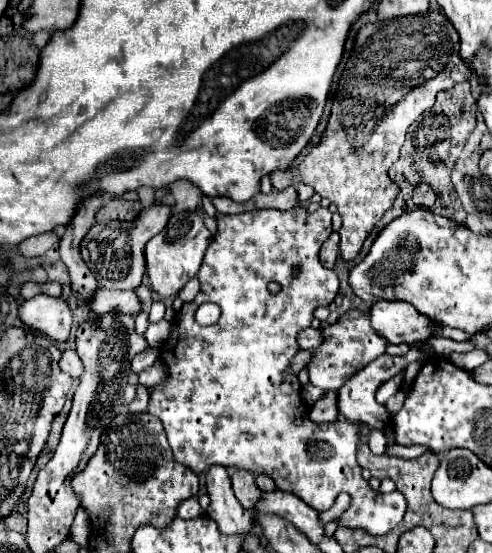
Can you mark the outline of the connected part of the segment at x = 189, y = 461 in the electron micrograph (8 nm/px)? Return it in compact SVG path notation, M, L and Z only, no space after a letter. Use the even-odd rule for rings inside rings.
M302 205L288 211L252 209L238 215L216 213L218 231L206 249L198 273L200 293L176 313L170 337L162 345L162 361L168 367L168 377L160 385L148 389L148 411L162 421L176 461L192 467L192 471L200 473L212 465L222 465L230 469L242 467L256 475L264 473L276 481L280 491L298 495L316 511L328 511L338 493L346 491L352 495L352 503L340 517L340 523L346 527L368 529L370 535L386 535L402 521L406 499L400 491L380 497L364 481L362 467L356 461L364 425L346 419L338 419L332 425L312 425L312 421L308 421L310 407L302 399L298 375L290 371L292 359L300 351L298 333L312 325L316 307L330 305L338 293L338 275L318 261L318 251L332 233L330 219L332 213L328 207L308 213ZM294 267L300 267L298 275L294 273ZM270 279L276 279L282 285L280 293L268 291L266 285ZM204 301L216 303L222 309L220 319L208 327L198 325L194 319L196 309Z

